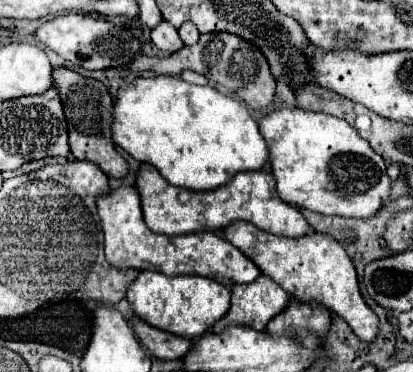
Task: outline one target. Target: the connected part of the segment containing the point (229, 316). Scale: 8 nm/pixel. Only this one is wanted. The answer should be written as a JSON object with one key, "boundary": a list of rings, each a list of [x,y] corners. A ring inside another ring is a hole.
{"boundary":[[[261,274],[255,282],[233,286],[231,308],[211,330],[223,332],[229,326],[247,326],[263,332],[267,322],[281,314],[287,304],[289,294],[285,294],[269,276]]]}

